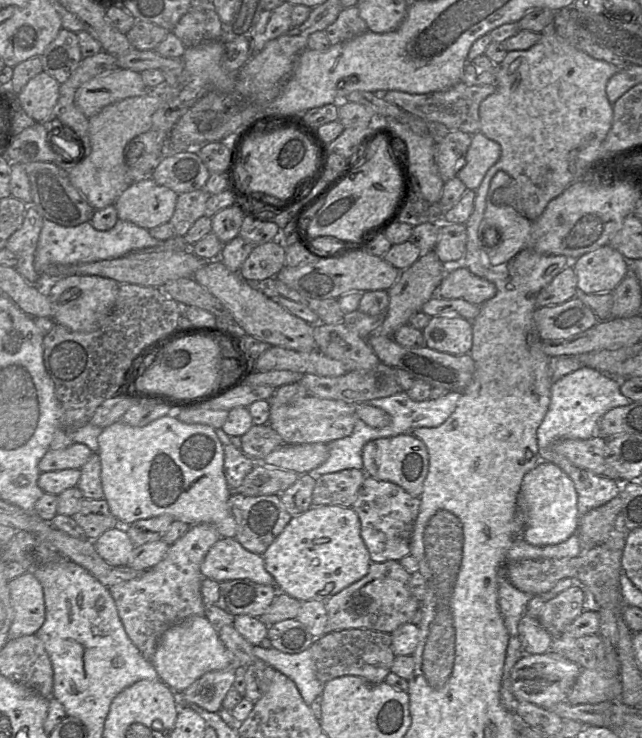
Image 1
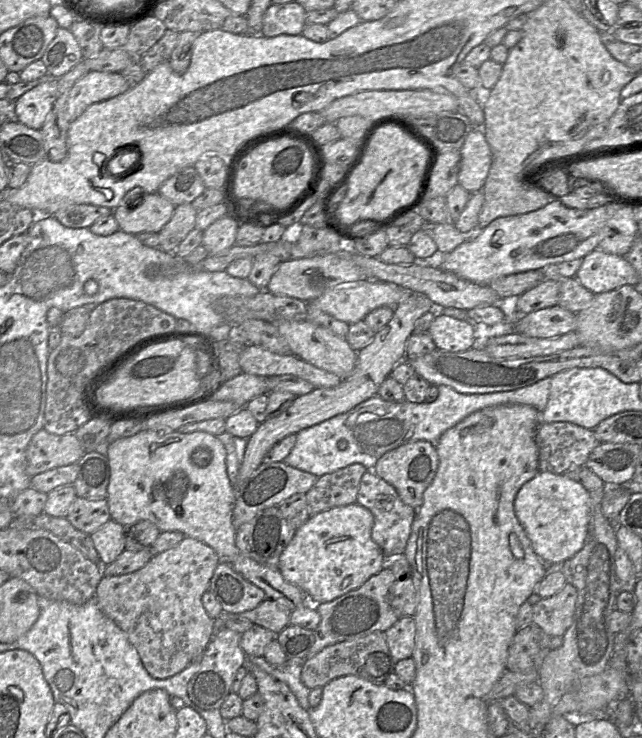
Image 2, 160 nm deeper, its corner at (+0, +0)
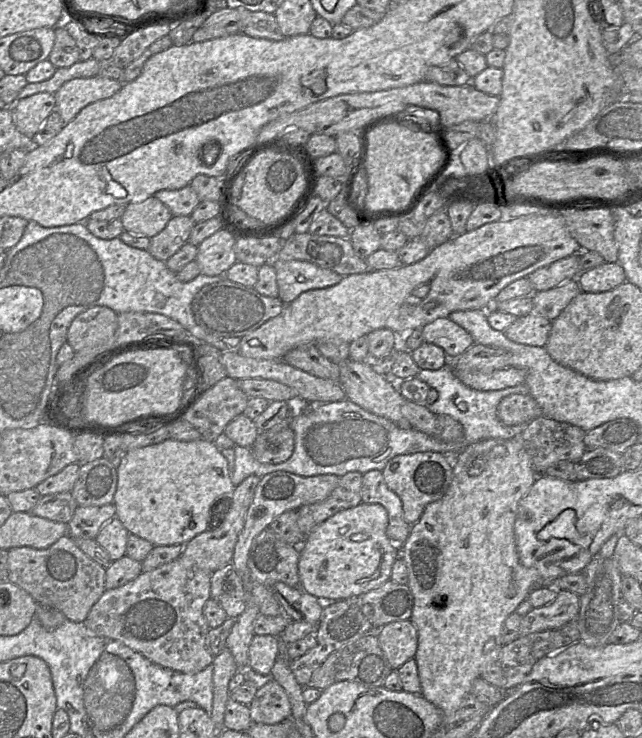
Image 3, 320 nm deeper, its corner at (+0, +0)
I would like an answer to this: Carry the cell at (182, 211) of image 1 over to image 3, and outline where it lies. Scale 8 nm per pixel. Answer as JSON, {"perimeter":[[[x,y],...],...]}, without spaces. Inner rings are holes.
{"perimeter":[[[172,216],[165,228],[150,238],[149,253],[166,262],[189,240],[194,222],[190,216]]]}

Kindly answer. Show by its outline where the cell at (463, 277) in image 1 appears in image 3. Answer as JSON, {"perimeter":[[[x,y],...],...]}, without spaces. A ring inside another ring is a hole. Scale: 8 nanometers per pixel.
{"perimeter":[[[575,253],[529,274],[527,278],[533,287],[533,291],[549,290],[567,280],[577,279],[580,273],[579,260],[580,253]]]}

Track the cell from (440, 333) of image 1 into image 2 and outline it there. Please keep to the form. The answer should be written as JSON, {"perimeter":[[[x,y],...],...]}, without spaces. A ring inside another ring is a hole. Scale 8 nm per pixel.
{"perimeter":[[[439,309],[428,334],[437,349],[449,352],[466,351],[479,343],[478,331],[471,323],[445,315]]]}

